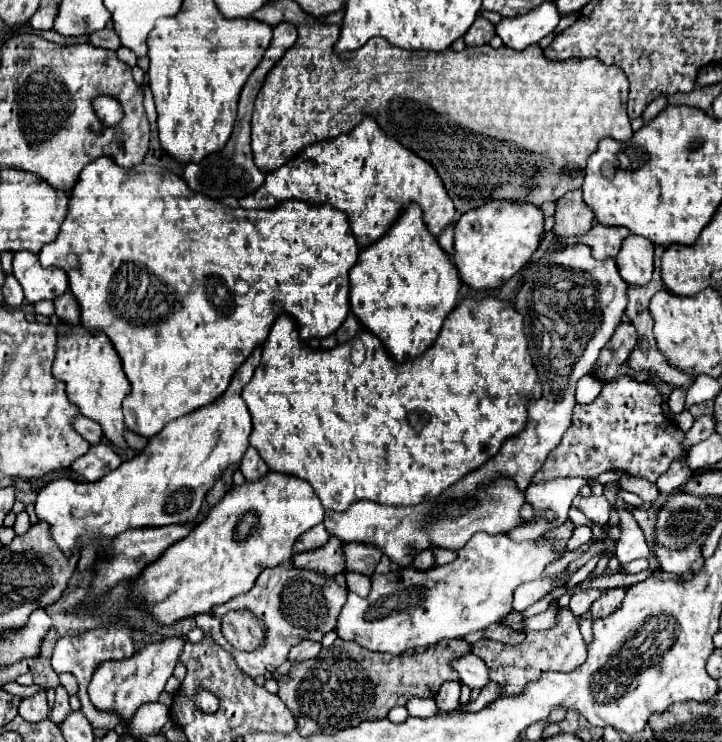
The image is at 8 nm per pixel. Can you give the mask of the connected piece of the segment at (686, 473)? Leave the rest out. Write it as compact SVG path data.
M684 452L684 460L674 460L674 462L672 462L672 468L670 468L664 476L660 476L660 480L656 482L656 486L658 486L658 490L660 490L660 496L658 496L656 502L652 502L652 510L654 510L654 512L666 502L666 498L668 498L668 494L670 494L672 490L676 490L678 486L682 486L682 484L692 476L692 470L688 468L686 458L688 458L688 454Z

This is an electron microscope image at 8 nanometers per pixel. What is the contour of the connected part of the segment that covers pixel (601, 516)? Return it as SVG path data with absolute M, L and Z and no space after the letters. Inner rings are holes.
M576 496L574 498L574 506L586 514L586 518L590 518L596 526L606 526L610 520L610 510L612 504L606 500L606 496Z

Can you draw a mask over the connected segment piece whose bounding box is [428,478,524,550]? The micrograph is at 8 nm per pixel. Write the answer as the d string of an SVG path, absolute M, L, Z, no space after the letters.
M500 478L496 482L492 482L490 486L482 488L476 496L474 502L466 500L464 504L456 504L450 502L446 506L446 512L442 516L436 516L432 520L432 524L428 524L428 534L432 538L432 544L442 546L442 548L462 548L476 532L488 532L488 534L502 534L508 532L520 524L524 524L524 520L520 518L520 506L524 504L524 492L520 492L516 488L516 484L508 478Z

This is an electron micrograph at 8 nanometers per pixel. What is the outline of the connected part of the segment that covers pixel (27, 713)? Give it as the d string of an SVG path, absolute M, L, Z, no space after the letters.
M40 690L40 692L36 692L34 696L24 698L22 704L20 704L20 708L18 708L18 712L20 712L20 716L22 716L26 722L30 722L30 724L36 724L36 722L40 722L40 720L46 720L48 714L50 714L50 708L48 708L48 704L46 704L46 692Z

